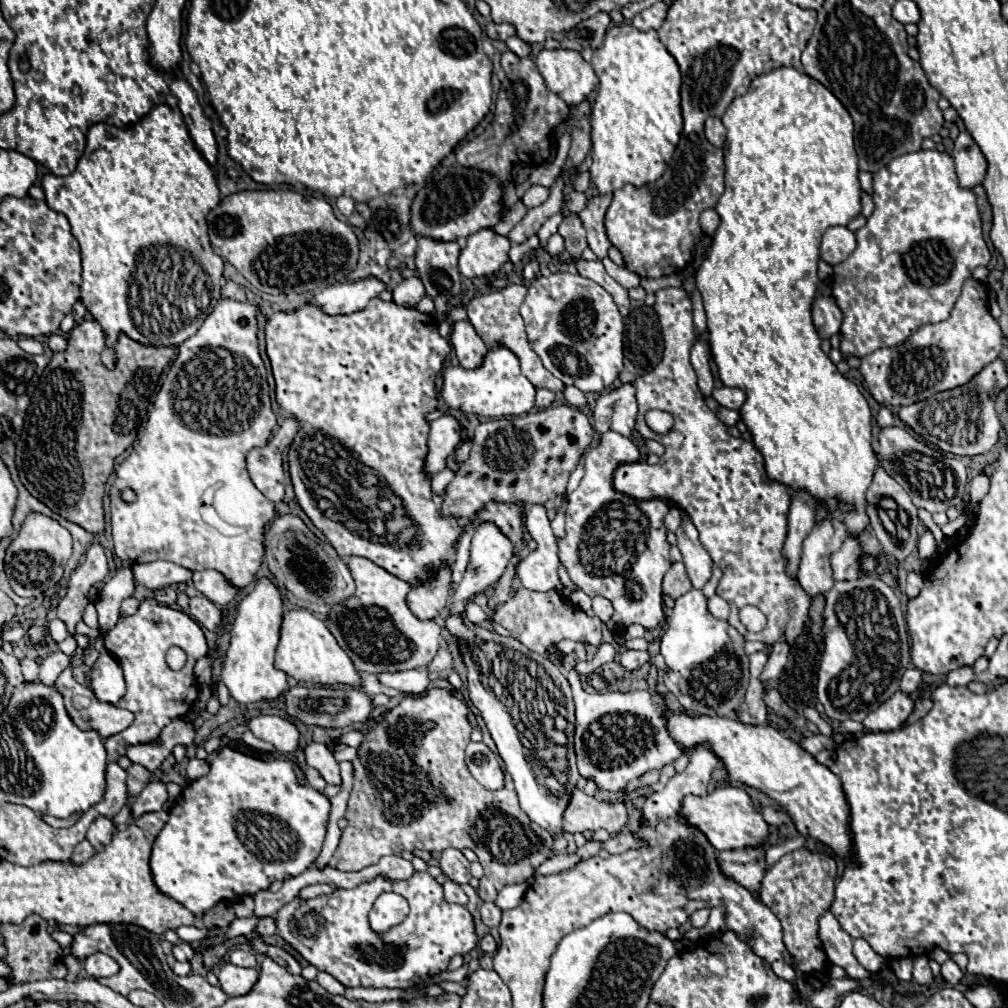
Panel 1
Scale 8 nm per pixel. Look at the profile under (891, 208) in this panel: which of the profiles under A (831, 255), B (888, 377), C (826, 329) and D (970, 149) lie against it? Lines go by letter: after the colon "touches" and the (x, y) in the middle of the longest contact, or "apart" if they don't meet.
A: touches (850, 253)
B: touches (923, 324)
C: touches (839, 309)
D: touches (956, 173)

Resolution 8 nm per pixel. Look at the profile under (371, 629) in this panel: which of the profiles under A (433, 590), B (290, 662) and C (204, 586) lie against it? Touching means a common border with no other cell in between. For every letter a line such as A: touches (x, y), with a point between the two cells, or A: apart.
A: touches (412, 611)
B: touches (339, 645)
C: apart

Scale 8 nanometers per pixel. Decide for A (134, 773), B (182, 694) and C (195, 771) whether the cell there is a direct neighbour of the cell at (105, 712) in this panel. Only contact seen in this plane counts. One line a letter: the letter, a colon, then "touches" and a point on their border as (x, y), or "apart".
A: apart
B: touches (127, 726)
C: apart

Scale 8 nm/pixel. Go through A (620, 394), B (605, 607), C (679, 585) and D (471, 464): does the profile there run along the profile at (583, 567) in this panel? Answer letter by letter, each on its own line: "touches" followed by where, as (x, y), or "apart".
A: touches (616, 432)
B: touches (610, 602)
C: touches (663, 578)
D: touches (586, 450)

